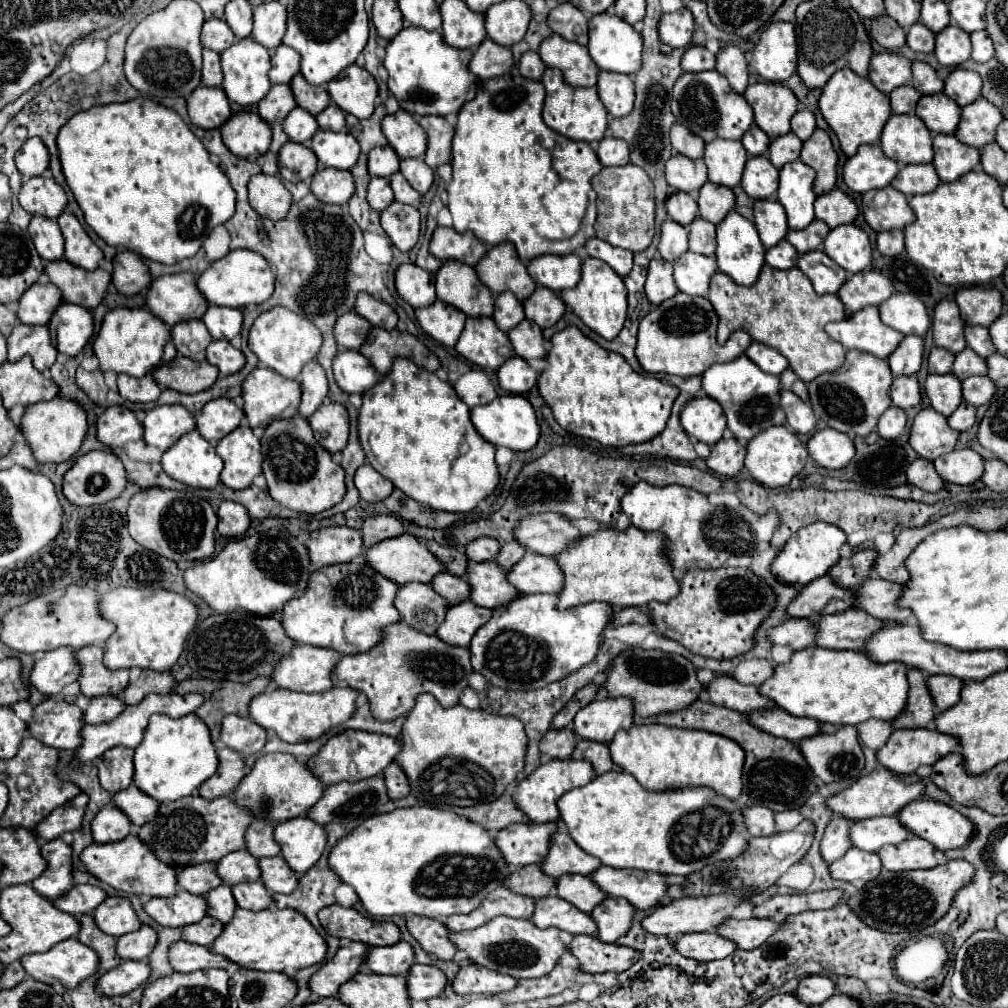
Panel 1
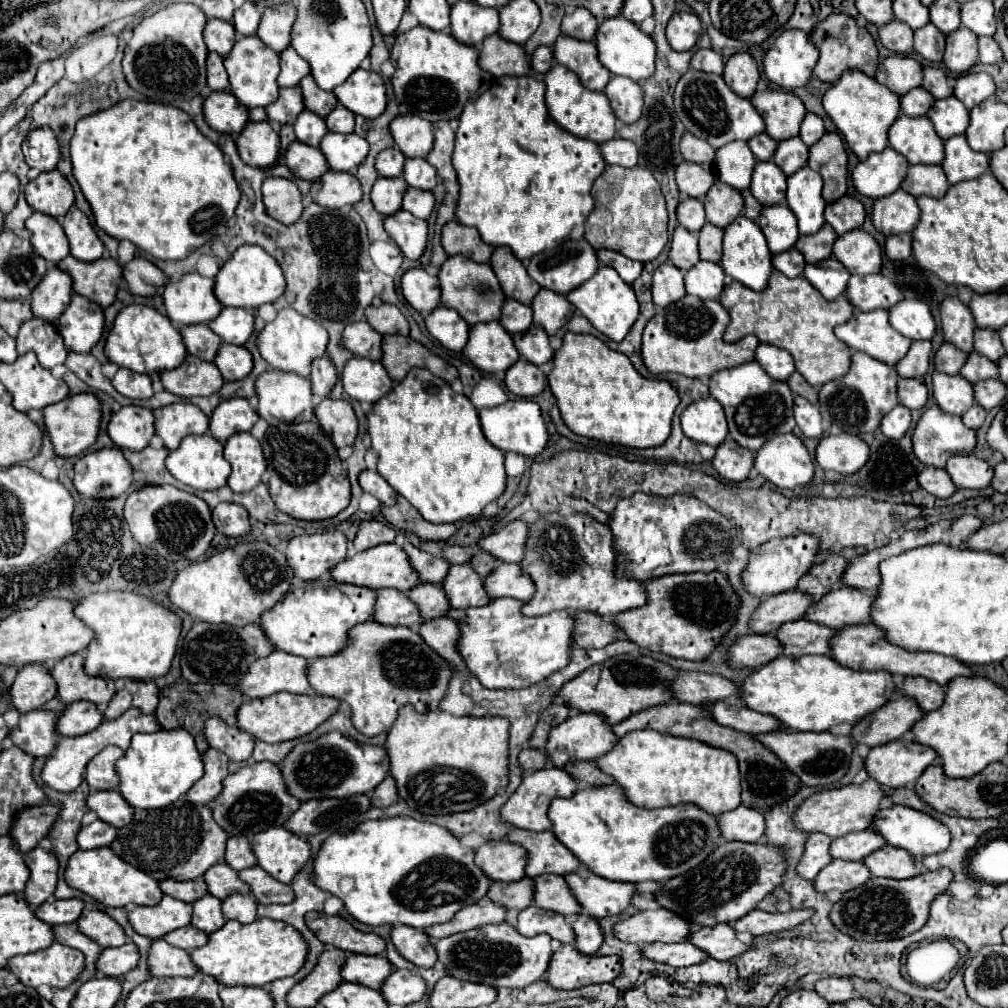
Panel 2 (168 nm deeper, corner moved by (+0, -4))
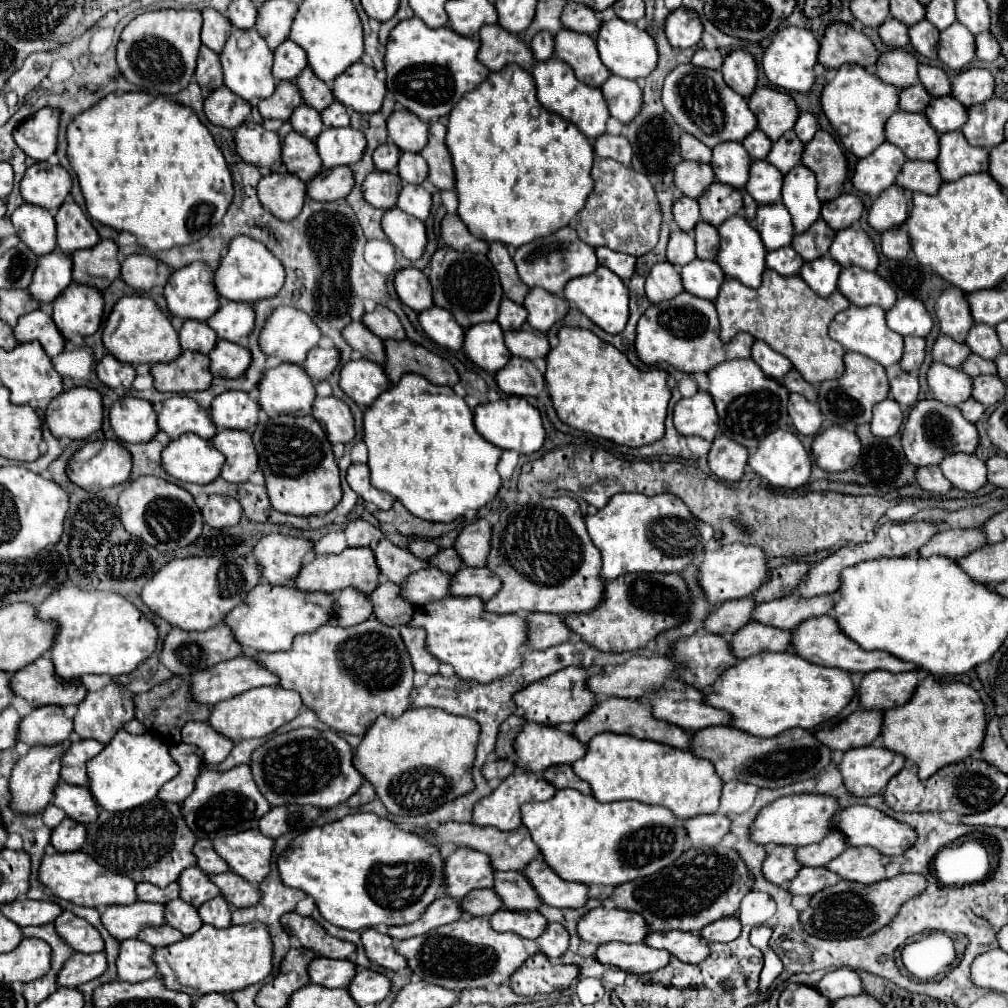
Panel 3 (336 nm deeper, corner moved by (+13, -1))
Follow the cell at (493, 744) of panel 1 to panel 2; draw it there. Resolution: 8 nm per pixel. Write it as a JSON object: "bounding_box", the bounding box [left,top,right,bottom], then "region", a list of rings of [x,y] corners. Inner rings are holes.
{"bounding_box":[386,704,510,816],"region":[[[410,704],[402,706],[386,740],[386,752],[390,756],[390,774],[396,780],[400,798],[412,810],[428,816],[466,812],[484,804],[486,800],[494,798],[500,788],[508,786],[508,738],[510,722],[504,718],[458,718],[444,710],[420,714]]]}

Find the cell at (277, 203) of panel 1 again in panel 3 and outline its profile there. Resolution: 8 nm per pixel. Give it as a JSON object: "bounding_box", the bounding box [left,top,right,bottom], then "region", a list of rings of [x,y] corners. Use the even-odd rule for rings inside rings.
{"bounding_box":[259,173,305,219],"region":[[[271,173],[259,181],[259,201],[277,219],[295,219],[305,203],[305,183],[293,173]]]}

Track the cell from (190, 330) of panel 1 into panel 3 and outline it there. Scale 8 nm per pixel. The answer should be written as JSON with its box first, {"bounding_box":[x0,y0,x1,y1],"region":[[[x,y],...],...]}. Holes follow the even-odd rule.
{"bounding_box":[179,319,217,353],"region":[[[187,319],[179,331],[179,341],[183,349],[197,351],[197,353],[209,353],[217,343],[217,333],[203,321]]]}

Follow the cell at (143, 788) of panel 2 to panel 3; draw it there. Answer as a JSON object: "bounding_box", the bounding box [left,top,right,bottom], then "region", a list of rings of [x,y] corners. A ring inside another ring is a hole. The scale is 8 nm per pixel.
{"bounding_box":[87,731,179,811],"region":[[[119,731],[97,757],[87,761],[89,791],[97,807],[105,811],[125,811],[151,801],[161,785],[177,773],[179,769],[169,757],[169,747],[151,733],[131,735],[127,731]]]}

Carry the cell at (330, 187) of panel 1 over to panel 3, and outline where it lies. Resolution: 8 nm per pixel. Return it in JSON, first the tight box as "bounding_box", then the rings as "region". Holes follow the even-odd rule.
{"bounding_box":[307,167,355,201],"region":[[[333,167],[327,171],[321,171],[313,181],[307,183],[307,197],[317,201],[337,201],[351,193],[355,185],[353,171],[343,167]]]}

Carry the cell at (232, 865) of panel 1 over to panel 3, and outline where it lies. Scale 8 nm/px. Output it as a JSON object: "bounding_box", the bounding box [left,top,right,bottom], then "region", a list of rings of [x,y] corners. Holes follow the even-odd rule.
{"bounding_box":[177,867,217,907],"region":[[[189,867],[185,869],[179,879],[177,879],[181,891],[179,897],[193,905],[193,907],[201,907],[205,901],[217,897],[217,887],[209,881],[209,877],[205,877],[205,873],[201,873],[197,867]]]}

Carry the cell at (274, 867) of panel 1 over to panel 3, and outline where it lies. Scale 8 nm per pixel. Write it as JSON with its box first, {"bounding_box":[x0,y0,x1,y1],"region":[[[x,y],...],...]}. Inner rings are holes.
{"bounding_box":[209,871,257,907],"region":[[[227,871],[227,873],[213,875],[209,879],[219,887],[221,895],[233,907],[245,907],[245,905],[255,905],[257,903],[257,887],[245,883],[243,877],[237,877],[231,871]]]}

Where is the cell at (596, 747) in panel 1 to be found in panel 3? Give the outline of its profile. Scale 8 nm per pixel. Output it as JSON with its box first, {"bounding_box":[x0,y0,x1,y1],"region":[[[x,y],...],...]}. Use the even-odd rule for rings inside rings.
{"bounding_box":[541,765,591,795],"region":[[[553,765],[553,767],[545,769],[545,771],[541,773],[541,777],[543,777],[547,783],[551,783],[555,789],[571,787],[571,789],[581,791],[583,795],[591,795],[591,787],[589,787],[585,781],[581,781],[581,779],[573,773],[571,765]]]}

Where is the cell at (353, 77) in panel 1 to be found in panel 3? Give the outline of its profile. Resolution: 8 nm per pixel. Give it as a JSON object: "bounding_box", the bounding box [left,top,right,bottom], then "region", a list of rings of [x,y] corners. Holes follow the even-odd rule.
{"bounding_box":[333,63,385,113],"region":[[[363,63],[351,65],[333,83],[333,95],[353,111],[375,113],[385,97],[385,83],[377,79],[375,69]]]}

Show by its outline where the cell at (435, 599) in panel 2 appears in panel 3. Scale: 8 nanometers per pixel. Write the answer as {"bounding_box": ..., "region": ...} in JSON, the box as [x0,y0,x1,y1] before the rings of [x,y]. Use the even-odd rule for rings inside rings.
{"bounding_box":[367,579,413,627],"region":[[[381,579],[375,591],[367,595],[367,599],[373,605],[373,615],[377,621],[389,625],[389,627],[399,627],[409,623],[409,613],[413,613],[413,605],[407,601],[401,601],[401,585],[393,585],[391,581]]]}

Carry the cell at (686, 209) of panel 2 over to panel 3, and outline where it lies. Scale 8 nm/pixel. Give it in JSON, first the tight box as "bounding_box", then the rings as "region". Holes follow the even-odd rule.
{"bounding_box":[673,197,699,231],"region":[[[679,197],[673,205],[673,217],[675,217],[675,223],[683,229],[683,231],[693,231],[695,225],[699,223],[699,203],[697,199],[691,199],[691,197]]]}

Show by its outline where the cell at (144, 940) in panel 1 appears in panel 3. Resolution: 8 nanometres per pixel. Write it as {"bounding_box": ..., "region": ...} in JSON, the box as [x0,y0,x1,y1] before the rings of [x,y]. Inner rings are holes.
{"bounding_box":[57,953,107,987],"region":[[[73,953],[63,969],[57,975],[57,985],[59,987],[79,987],[95,977],[99,977],[101,973],[105,973],[107,969],[107,961],[105,961],[105,953],[93,953],[93,955],[83,955],[83,953]]]}

